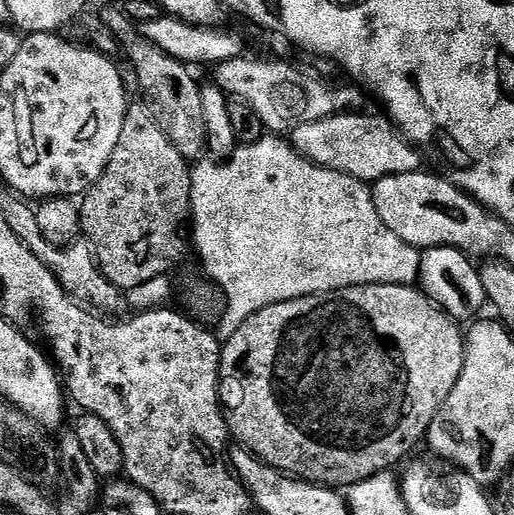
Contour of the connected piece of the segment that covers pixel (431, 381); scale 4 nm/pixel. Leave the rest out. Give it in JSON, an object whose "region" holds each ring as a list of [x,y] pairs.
{"region":[[[368,284],[367,286],[349,286],[343,290],[333,290],[332,292],[324,292],[323,294],[313,294],[312,296],[304,296],[296,300],[288,300],[280,304],[272,304],[263,310],[255,310],[251,313],[250,318],[242,323],[237,330],[229,335],[230,339],[224,342],[220,350],[220,357],[218,359],[218,401],[224,411],[224,417],[229,430],[234,438],[242,446],[247,446],[251,450],[253,457],[257,461],[270,466],[273,470],[280,470],[283,474],[291,475],[295,478],[302,479],[303,482],[314,482],[317,486],[329,486],[331,488],[343,488],[348,485],[356,484],[365,478],[372,477],[382,471],[389,471],[394,468],[398,461],[413,448],[417,442],[423,441],[424,435],[430,428],[430,422],[434,415],[442,409],[442,403],[445,402],[447,394],[452,392],[452,388],[460,372],[462,371],[462,352],[464,349],[464,334],[460,329],[458,331],[459,323],[455,319],[445,315],[425,294],[421,289],[414,286],[397,286],[396,284]]]}

